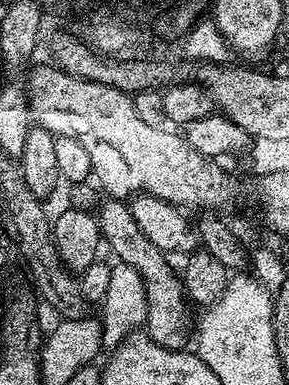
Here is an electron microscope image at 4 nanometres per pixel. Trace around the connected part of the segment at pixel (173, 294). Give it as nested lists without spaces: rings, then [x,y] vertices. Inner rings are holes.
[[[109,197],[104,200],[100,210],[96,212],[101,237],[105,245],[109,245],[114,252],[114,258],[134,268],[144,282],[147,298],[147,316],[144,323],[146,334],[164,349],[183,351],[190,342],[192,320],[190,324],[188,298],[179,273],[173,270],[168,262],[169,257],[142,233],[138,222],[134,220],[131,207],[123,199]]]

